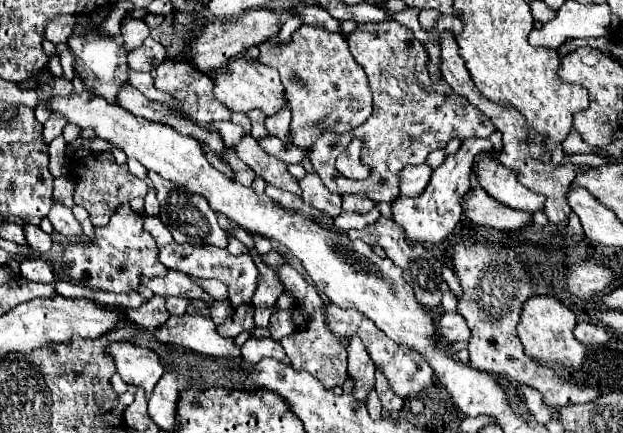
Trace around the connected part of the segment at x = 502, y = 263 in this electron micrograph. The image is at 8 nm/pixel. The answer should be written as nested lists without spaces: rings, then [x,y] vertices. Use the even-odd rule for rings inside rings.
[[[465,239],[455,245],[453,269],[463,287],[463,299],[459,301],[459,313],[469,323],[473,335],[469,339],[469,365],[481,371],[495,373],[499,377],[529,385],[543,393],[543,401],[549,407],[565,407],[575,403],[589,403],[601,395],[599,389],[581,387],[571,379],[557,375],[551,367],[529,359],[517,337],[517,323],[521,305],[533,295],[533,283],[527,267],[521,263],[513,247],[493,247],[487,243]]]

